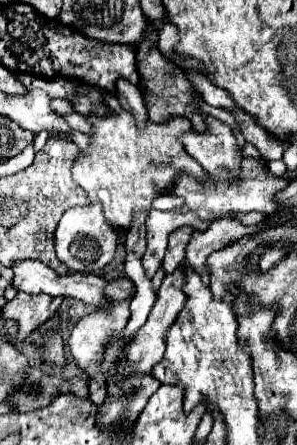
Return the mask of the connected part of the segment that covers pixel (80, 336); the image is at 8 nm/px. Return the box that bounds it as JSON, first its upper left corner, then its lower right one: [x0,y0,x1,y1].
[68,290,136,407]

